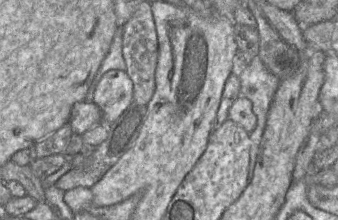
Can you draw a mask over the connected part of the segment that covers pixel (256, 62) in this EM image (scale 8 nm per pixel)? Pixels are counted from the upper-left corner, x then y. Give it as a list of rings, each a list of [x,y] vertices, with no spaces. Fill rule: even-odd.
[[[259,56],[248,61],[248,63],[238,71],[240,79],[240,94],[252,102],[252,110],[257,117],[257,125],[250,132],[250,164],[249,182],[252,180],[259,145],[263,136],[267,121],[268,111],[279,86],[280,79],[270,72]]]

